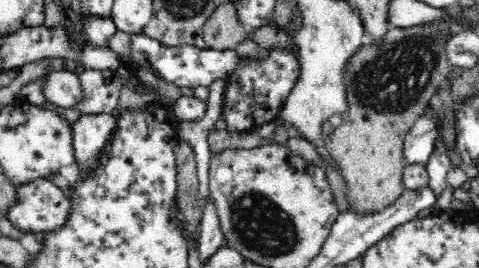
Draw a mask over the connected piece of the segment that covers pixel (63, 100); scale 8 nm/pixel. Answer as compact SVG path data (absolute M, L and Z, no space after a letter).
M59 65L48 71L42 88L45 99L60 108L72 109L81 100L79 75Z

